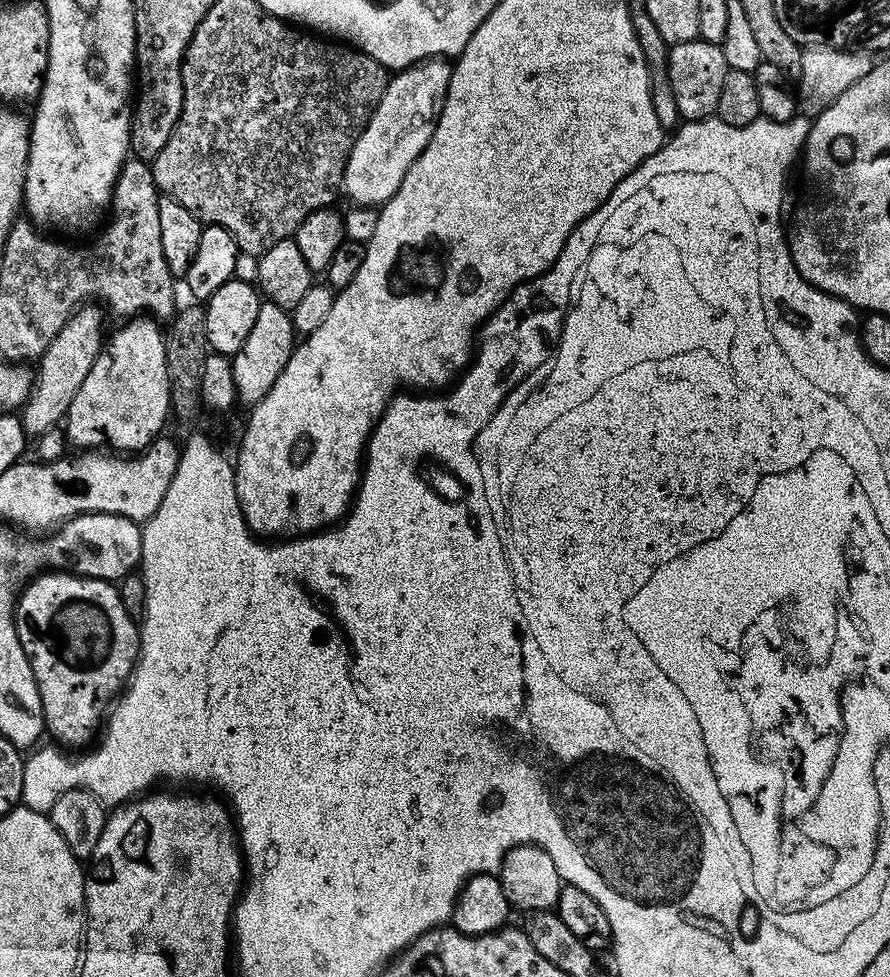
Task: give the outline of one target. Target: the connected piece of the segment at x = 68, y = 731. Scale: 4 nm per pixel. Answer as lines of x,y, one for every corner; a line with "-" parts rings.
48,570
33,576
24,586
16,601
14,619
18,642
30,662
34,682
38,686
47,735
52,735
57,745
68,750
80,750
91,745
110,705
132,679
140,656
140,629
137,621
126,614
119,587
106,580
92,580
67,570

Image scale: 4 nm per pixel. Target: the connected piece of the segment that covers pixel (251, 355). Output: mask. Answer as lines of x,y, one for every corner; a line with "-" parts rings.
264,300
258,310
258,318
246,342
242,342
242,350
238,350
232,357
232,373
236,387
236,399
242,405
254,406
270,394
270,386
278,382
278,374
286,370
286,362
290,362
292,352
298,343
298,333
289,309
278,306
274,302

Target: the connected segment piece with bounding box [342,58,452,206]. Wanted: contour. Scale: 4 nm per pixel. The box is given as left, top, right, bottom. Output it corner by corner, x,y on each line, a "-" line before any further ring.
437,58
421,60
419,64
397,71
389,79
378,106
354,142
354,150
350,150
350,158
346,162
342,192
353,200
353,205
383,206
398,186
402,186
406,170
410,170
434,134
451,77
449,61

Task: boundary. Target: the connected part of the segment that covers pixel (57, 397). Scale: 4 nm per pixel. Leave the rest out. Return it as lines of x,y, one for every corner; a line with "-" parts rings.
96,306
77,308
64,323
62,330
58,330
54,342
50,342
50,346
40,357
38,361
40,370
38,368
35,371
32,393
22,409
25,437
35,438
57,427
67,417
70,402
74,402
74,394
78,394
78,386
82,386
86,374
90,374
90,366
94,366
96,356
102,347
100,331
104,328
105,316
99,307
96,307
97,309
92,307

